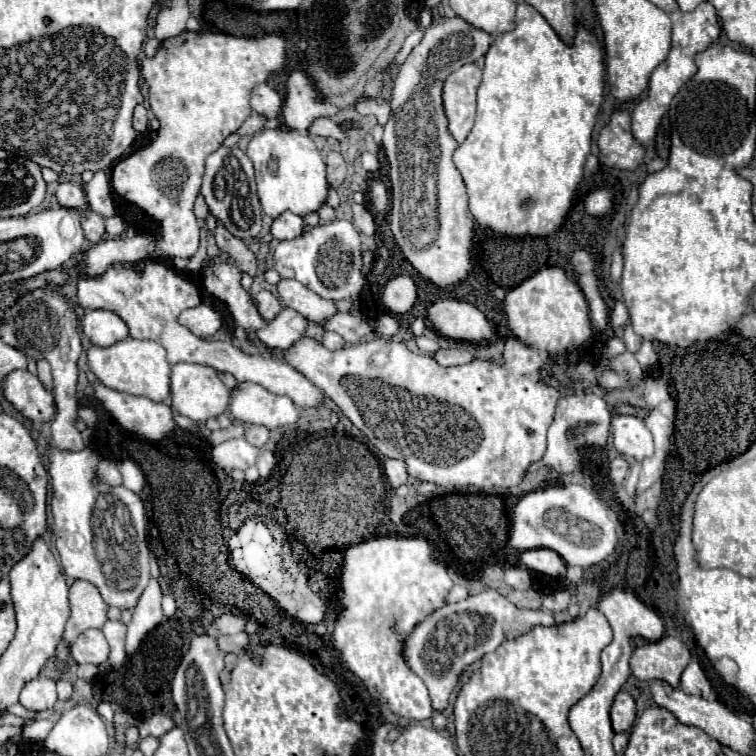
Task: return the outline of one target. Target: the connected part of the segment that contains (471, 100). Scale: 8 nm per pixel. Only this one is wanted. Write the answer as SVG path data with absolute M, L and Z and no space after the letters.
M476 63L454 71L444 83L444 109L450 121L450 133L458 143L468 137L476 117L476 89L482 81L482 69Z

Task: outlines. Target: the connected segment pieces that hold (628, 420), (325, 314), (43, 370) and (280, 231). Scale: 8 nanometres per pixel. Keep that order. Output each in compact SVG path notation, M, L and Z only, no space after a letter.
M614 415L610 421L614 449L632 459L644 459L654 453L654 441L644 421L634 415Z
M282 279L278 285L278 297L286 307L296 309L300 315L304 315L308 321L322 325L322 321L334 317L338 313L336 301L318 297L314 291L306 289L302 283L294 279Z
M44 359L38 361L38 379L48 391L52 391L52 373L50 373L50 365Z
M286 211L278 219L274 219L274 223L272 223L272 237L278 239L278 241L300 237L304 225L306 223L304 223L304 219L300 215L294 215L294 213Z

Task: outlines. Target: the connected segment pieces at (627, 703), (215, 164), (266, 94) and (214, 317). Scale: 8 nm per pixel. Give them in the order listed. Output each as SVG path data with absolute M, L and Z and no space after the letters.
M620 691L614 697L614 703L610 707L610 719L612 719L612 729L616 733L626 733L630 731L634 719L636 719L636 703L630 693Z
M220 147L204 163L204 181L202 181L202 195L206 199L208 209L214 217L218 217L226 229L238 239L258 237L262 229L262 209L256 195L256 181L254 181L254 167L252 161L242 155L242 151L234 147Z
M266 83L258 85L254 91L252 91L252 111L258 113L258 115L264 115L266 119L276 119L280 117L282 113L282 103L284 99L272 89L268 87Z
M198 305L198 307L192 307L192 309L186 309L180 313L178 321L182 325L186 325L194 335L198 337L210 337L214 335L220 325L222 325L222 317L218 311L214 311L212 307L208 305Z

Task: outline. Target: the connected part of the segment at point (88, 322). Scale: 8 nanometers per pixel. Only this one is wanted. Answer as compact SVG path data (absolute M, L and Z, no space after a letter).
M86 311L82 317L82 329L98 347L110 347L128 337L126 323L112 311Z

